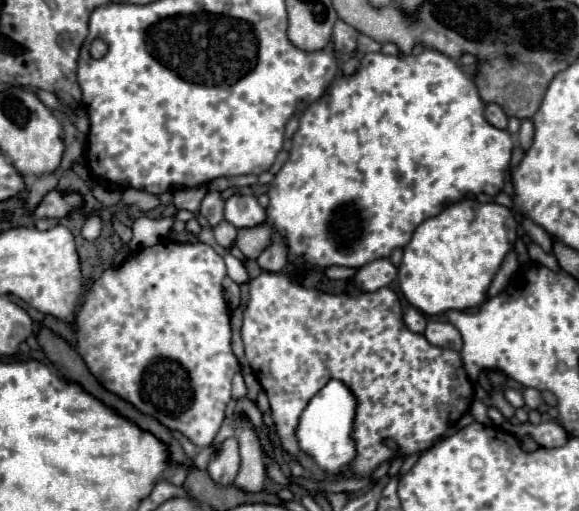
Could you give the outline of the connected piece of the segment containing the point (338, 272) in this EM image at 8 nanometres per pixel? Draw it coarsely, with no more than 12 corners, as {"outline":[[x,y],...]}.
{"outline":[[327,268],[327,276],[335,280],[353,278],[357,268]]}

